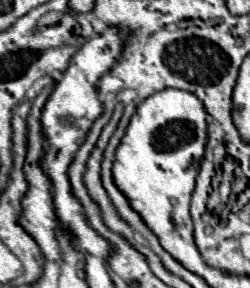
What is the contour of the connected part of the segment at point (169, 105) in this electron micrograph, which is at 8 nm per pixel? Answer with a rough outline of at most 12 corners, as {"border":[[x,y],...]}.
{"border":[[148,96],[112,178],[176,258],[202,258],[190,198],[206,110]]}

